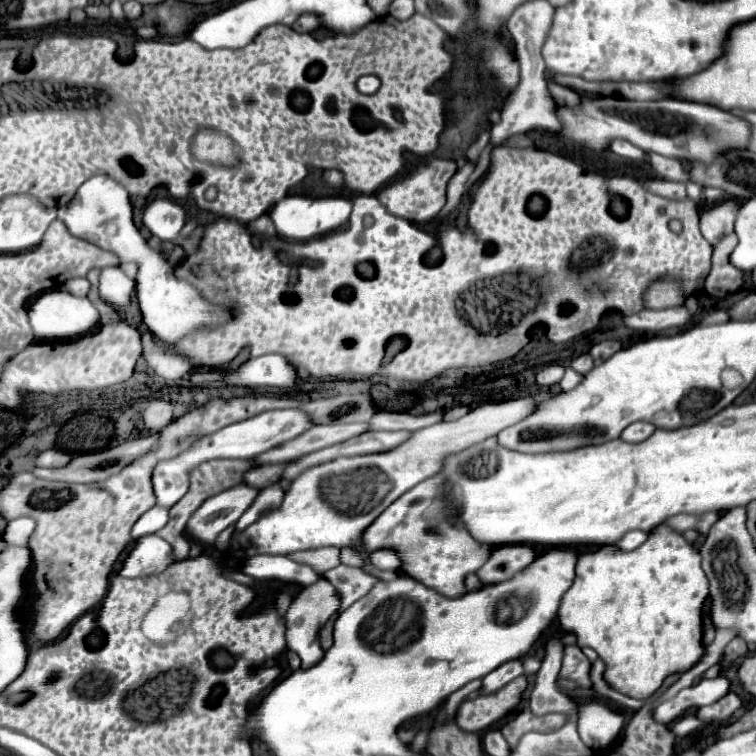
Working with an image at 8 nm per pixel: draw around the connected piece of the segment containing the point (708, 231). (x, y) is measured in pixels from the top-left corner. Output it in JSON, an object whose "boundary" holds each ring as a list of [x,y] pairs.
{"boundary":[[[727,200],[711,209],[704,209],[700,212],[701,233],[713,248],[725,236],[735,234],[733,220],[735,220],[737,206],[739,206],[737,200]]]}

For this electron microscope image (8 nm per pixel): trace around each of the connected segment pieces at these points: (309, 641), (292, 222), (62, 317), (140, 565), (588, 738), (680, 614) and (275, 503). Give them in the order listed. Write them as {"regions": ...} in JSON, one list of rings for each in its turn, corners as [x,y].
{"regions":[[[[319,578],[315,584],[305,586],[291,602],[289,612],[285,616],[287,622],[287,632],[285,632],[285,640],[287,640],[287,650],[293,650],[299,654],[299,658],[303,660],[301,666],[313,666],[315,662],[319,662],[323,658],[323,648],[319,644],[319,630],[325,626],[325,622],[339,610],[341,600],[337,596],[335,588],[324,578]]],[[[285,196],[281,202],[277,202],[271,210],[269,216],[277,228],[277,234],[287,238],[287,240],[311,240],[321,234],[333,232],[337,228],[343,228],[349,222],[349,214],[353,210],[353,200],[351,198],[341,198],[341,196],[323,196],[323,198],[313,198],[313,196]]],[[[51,290],[41,294],[27,310],[27,316],[35,336],[39,338],[69,338],[69,336],[85,334],[87,330],[93,328],[95,322],[99,322],[99,312],[97,308],[93,308],[89,300],[73,296],[65,290]]],[[[159,536],[139,538],[133,552],[127,556],[121,568],[121,576],[125,578],[141,578],[161,574],[175,562],[173,546]]],[[[591,702],[579,708],[579,736],[587,746],[593,746],[593,750],[609,748],[621,734],[623,724],[623,714],[605,704]]],[[[659,524],[649,532],[645,546],[625,552],[601,546],[577,560],[575,582],[561,598],[559,624],[577,636],[579,646],[591,646],[607,664],[605,680],[631,698],[649,698],[661,682],[675,672],[687,672],[703,656],[701,608],[709,596],[709,582],[701,570],[699,552],[677,532]]],[[[273,482],[273,484],[265,486],[265,488],[261,488],[257,498],[253,500],[253,504],[245,510],[245,514],[235,524],[235,530],[243,530],[245,526],[253,524],[261,514],[265,514],[267,510],[278,508],[281,505],[283,497],[284,491],[281,488],[281,482]]]]}

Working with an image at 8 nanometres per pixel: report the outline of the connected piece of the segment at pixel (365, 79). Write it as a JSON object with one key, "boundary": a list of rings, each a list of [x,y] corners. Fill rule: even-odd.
{"boundary":[[[361,76],[361,78],[357,78],[355,86],[361,94],[375,94],[381,86],[381,81],[377,76]]]}

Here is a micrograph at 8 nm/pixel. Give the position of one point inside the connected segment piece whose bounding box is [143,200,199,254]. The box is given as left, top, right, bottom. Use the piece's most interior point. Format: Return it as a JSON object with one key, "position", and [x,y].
{"position":[165,218]}

